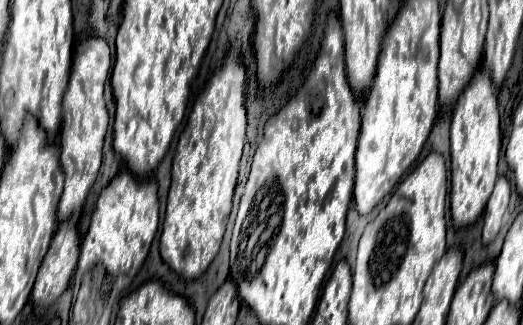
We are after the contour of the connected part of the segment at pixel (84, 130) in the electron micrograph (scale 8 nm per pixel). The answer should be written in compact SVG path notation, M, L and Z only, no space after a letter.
M86 38L78 44L70 82L64 94L64 122L60 132L60 164L66 176L64 192L58 204L58 218L68 220L72 214L80 212L84 200L98 176L102 164L102 144L108 128L108 112L104 104L104 84L110 74L110 48L100 38Z

